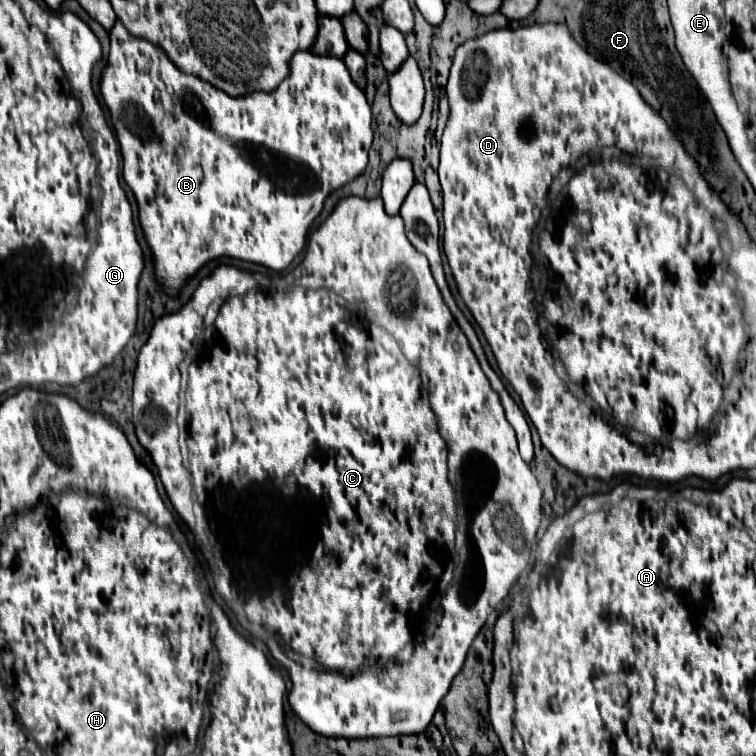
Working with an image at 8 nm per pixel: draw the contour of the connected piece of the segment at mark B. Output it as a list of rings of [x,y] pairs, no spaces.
[[[117,19],[113,29],[109,31],[109,59],[107,65],[101,71],[99,79],[99,91],[101,97],[109,109],[109,115],[113,119],[113,129],[119,141],[121,149],[121,159],[123,159],[123,169],[121,175],[129,189],[135,195],[137,201],[137,215],[139,223],[143,229],[143,237],[151,249],[153,255],[153,265],[155,265],[155,281],[163,289],[165,295],[169,297],[179,297],[181,289],[187,285],[187,281],[209,261],[217,257],[233,257],[239,261],[247,263],[257,263],[263,265],[271,271],[283,271],[295,255],[303,249],[307,229],[323,209],[323,201],[327,195],[345,183],[353,181],[359,177],[367,165],[367,153],[371,149],[373,141],[373,131],[371,131],[371,107],[365,99],[365,93],[351,81],[351,75],[347,73],[347,67],[343,65],[341,59],[337,57],[319,57],[311,51],[299,51],[291,57],[291,73],[281,85],[271,91],[271,93],[249,93],[247,97],[231,97],[223,93],[221,89],[215,89],[211,83],[179,71],[173,61],[167,57],[167,53],[153,45],[147,39],[139,39],[131,35],[123,23]]]

